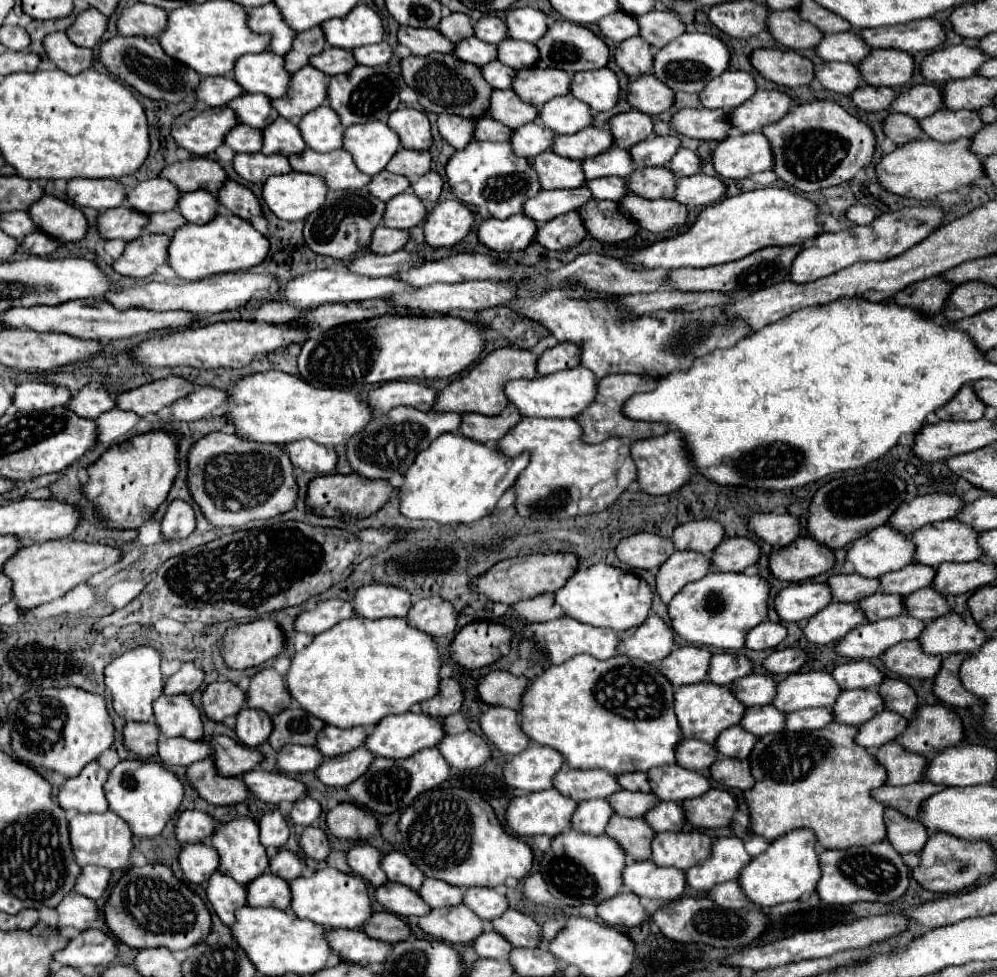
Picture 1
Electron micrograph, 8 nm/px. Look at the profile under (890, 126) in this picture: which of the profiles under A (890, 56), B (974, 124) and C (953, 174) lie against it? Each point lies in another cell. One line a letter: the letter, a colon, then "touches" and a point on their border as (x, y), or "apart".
A: apart
B: touches (921, 128)
C: touches (911, 141)

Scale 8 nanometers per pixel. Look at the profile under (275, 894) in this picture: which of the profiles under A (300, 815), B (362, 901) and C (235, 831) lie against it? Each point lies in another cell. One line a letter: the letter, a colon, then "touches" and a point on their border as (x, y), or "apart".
A: apart
B: touches (291, 895)
C: touches (256, 877)

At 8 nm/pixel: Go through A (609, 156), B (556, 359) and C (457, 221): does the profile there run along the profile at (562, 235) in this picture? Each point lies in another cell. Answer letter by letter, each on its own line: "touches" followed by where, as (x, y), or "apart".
A: apart
B: apart
C: apart

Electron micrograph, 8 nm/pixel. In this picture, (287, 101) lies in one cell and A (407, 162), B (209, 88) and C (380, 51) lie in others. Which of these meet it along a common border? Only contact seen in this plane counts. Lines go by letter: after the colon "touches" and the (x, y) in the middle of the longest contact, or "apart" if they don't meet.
A: apart
B: apart
C: apart

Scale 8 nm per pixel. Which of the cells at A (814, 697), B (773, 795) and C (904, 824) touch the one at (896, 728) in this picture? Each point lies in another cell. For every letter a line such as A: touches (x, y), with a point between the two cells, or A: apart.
A: apart
B: touches (859, 744)
C: apart

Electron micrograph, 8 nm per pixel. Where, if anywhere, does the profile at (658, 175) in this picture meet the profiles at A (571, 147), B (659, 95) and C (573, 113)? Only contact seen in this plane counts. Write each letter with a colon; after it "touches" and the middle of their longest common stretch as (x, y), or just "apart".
A: apart
B: apart
C: apart

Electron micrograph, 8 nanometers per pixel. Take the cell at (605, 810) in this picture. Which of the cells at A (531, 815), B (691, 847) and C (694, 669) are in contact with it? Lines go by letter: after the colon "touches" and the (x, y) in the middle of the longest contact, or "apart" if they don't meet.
A: touches (572, 815)
B: apart
C: apart

